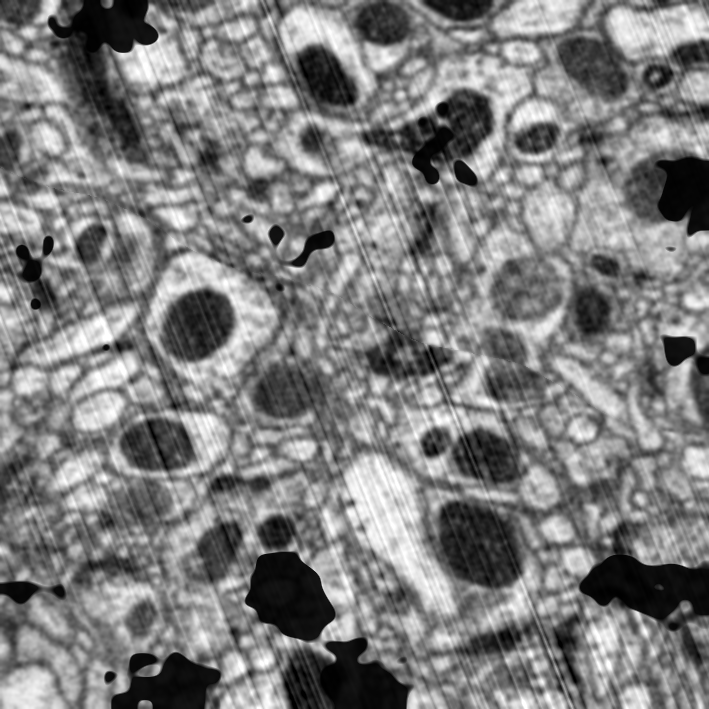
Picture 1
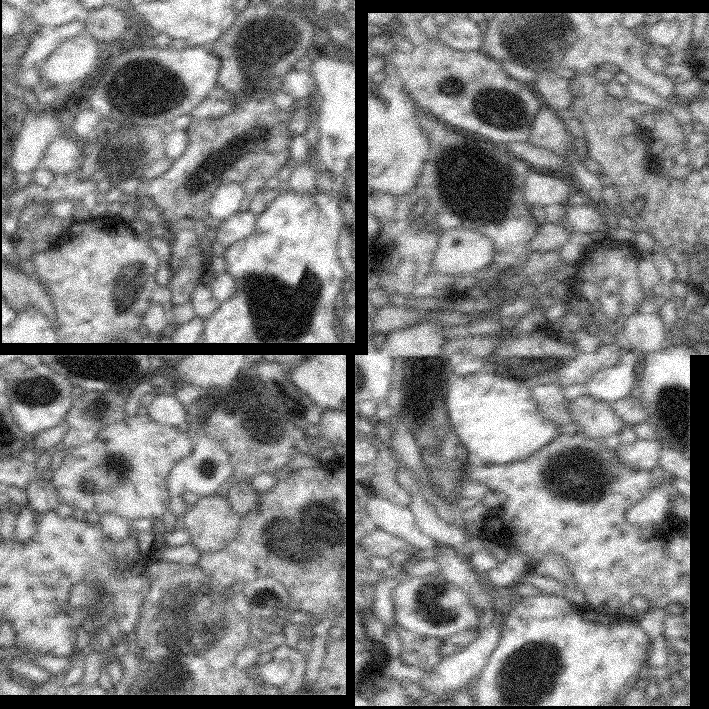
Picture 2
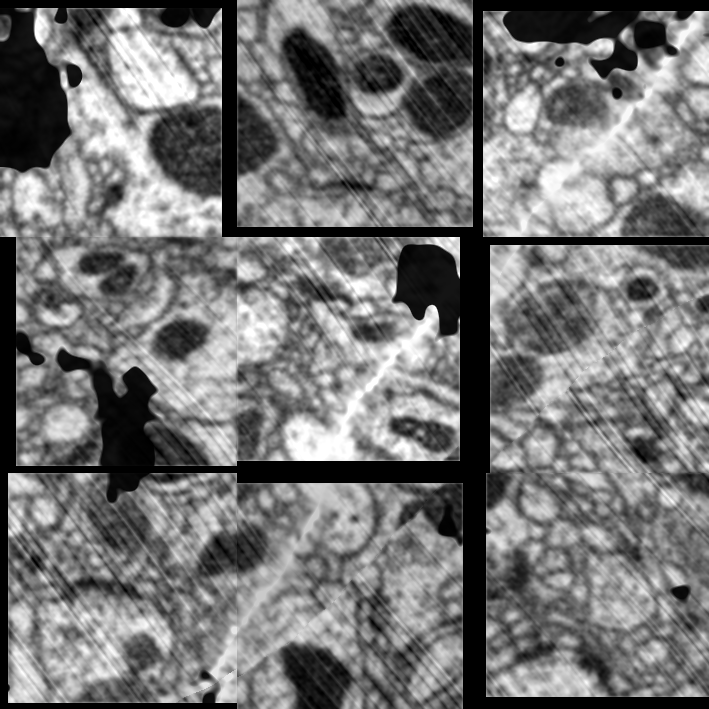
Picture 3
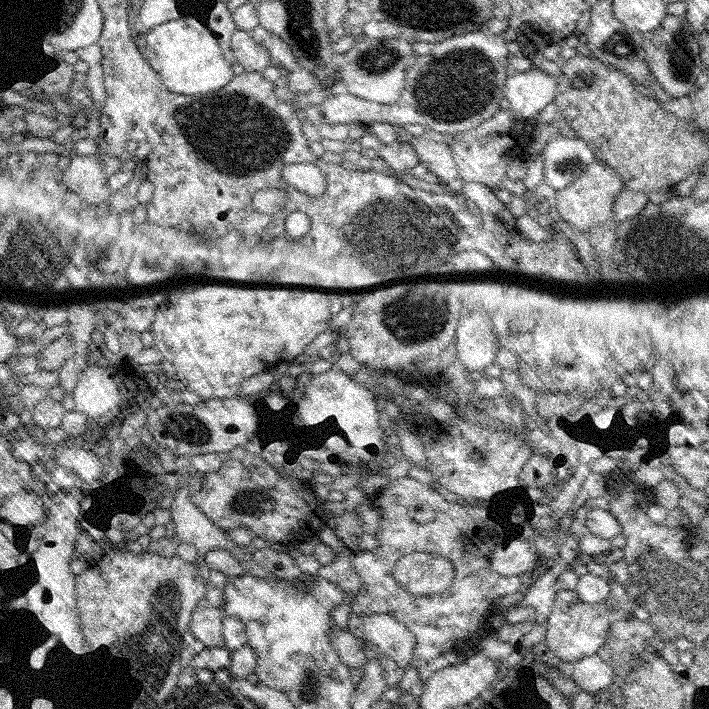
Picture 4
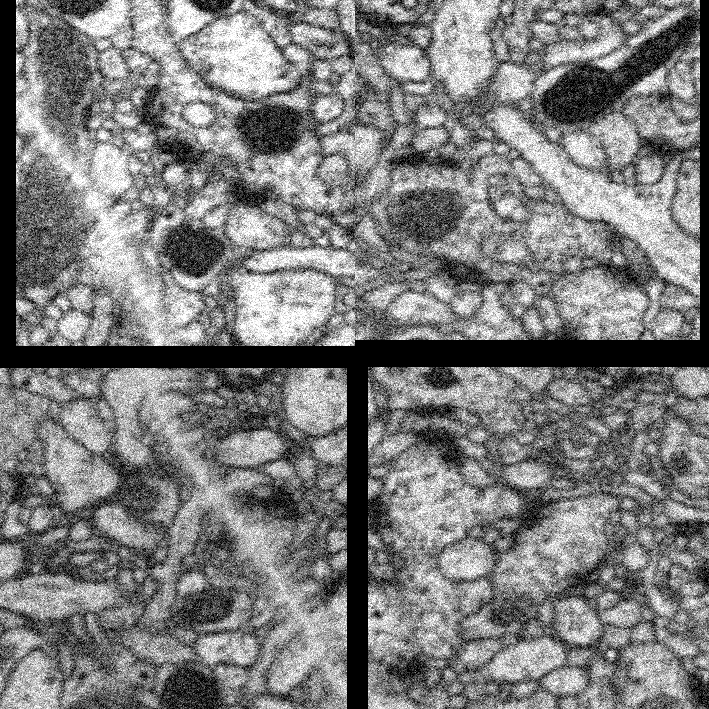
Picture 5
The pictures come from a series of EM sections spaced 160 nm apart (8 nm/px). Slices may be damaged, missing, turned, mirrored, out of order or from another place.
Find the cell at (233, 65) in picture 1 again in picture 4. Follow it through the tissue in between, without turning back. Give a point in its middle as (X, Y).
(252, 56)

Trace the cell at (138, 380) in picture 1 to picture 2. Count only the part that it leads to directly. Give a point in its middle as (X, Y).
(104, 24)

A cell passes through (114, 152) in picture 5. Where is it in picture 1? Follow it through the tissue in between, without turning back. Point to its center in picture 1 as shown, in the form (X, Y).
(45, 136)

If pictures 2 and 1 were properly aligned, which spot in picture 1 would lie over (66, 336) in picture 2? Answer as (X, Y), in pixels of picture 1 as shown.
(78, 681)

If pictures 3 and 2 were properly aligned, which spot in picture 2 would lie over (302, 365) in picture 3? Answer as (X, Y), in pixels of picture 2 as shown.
(680, 699)

